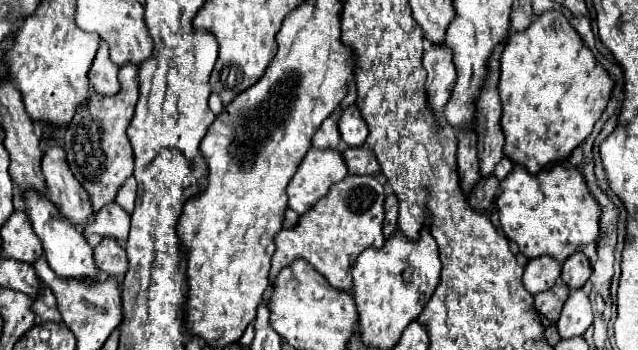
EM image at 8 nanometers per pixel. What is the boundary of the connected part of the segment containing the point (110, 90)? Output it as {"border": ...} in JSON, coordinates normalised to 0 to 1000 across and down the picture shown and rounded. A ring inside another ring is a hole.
{"border":[[[157,129],[141,197],[141,237],[157,271],[182,271],[188,260],[185,186],[169,163],[169,129]]]}

